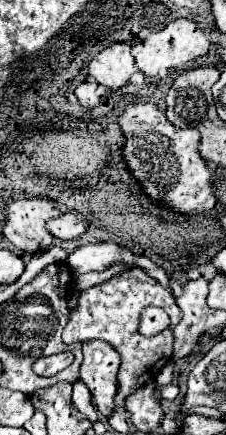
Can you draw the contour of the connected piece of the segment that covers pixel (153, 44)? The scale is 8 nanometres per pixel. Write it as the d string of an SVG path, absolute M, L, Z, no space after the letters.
M183 18L169 22L163 30L157 30L157 32L147 34L143 40L139 40L139 42L133 46L135 64L137 64L137 68L139 68L143 74L147 74L147 76L155 76L155 74L159 74L161 70L169 70L169 68L187 64L187 62L191 62L191 60L197 60L199 56L205 56L207 52L209 52L207 36L195 26L195 22L183 20Z

